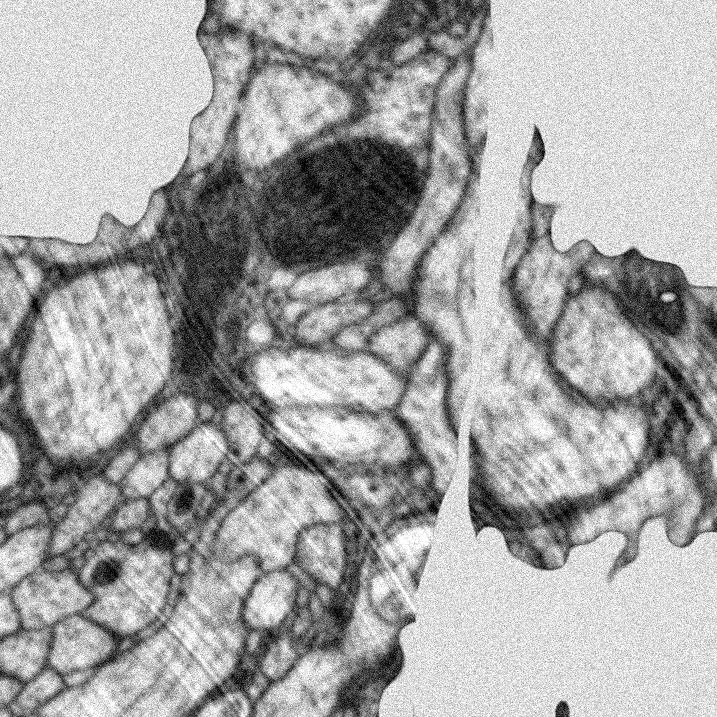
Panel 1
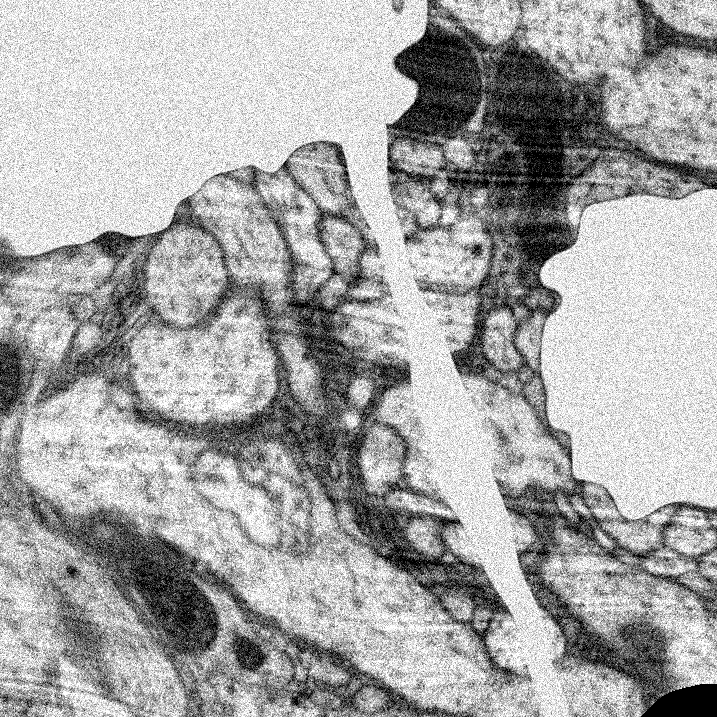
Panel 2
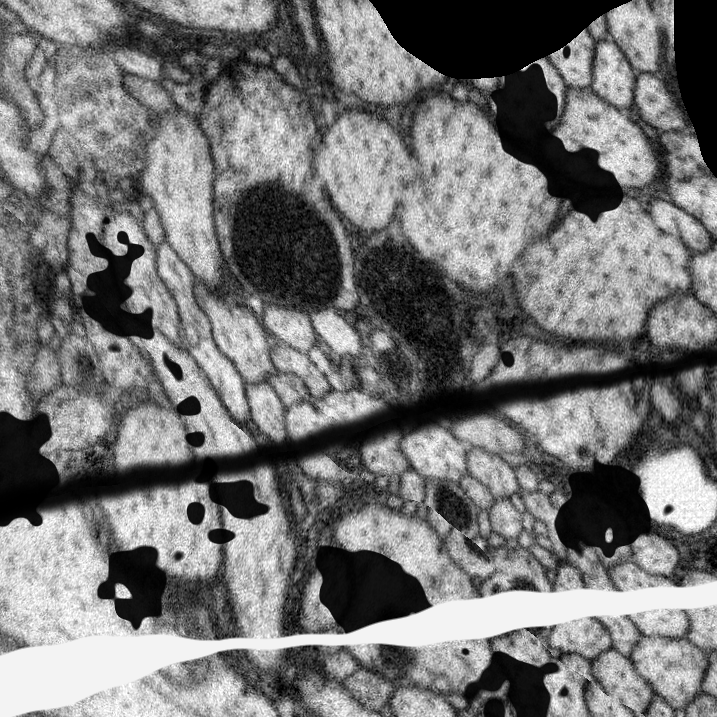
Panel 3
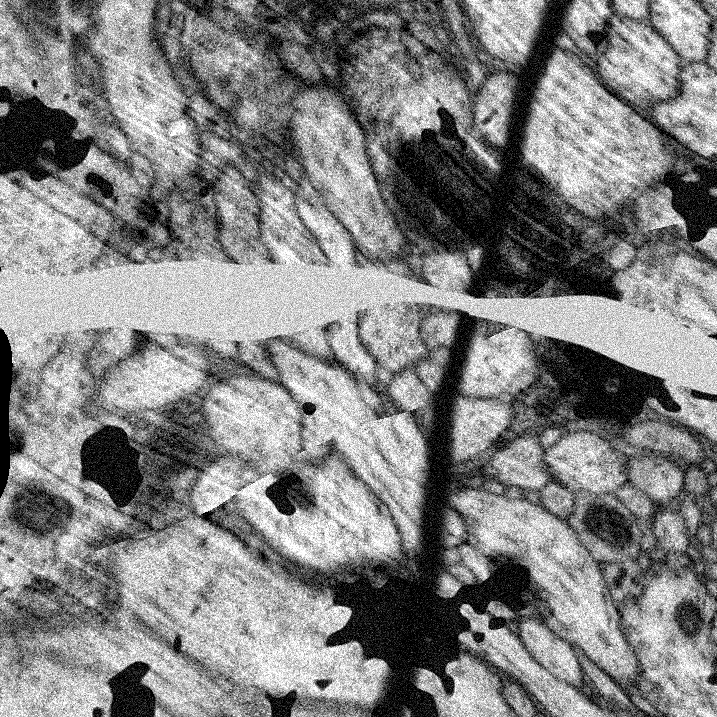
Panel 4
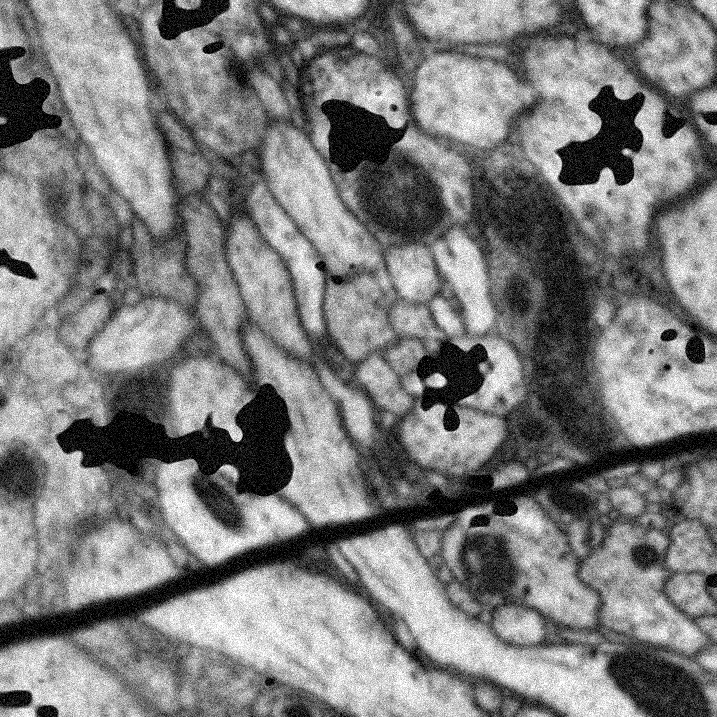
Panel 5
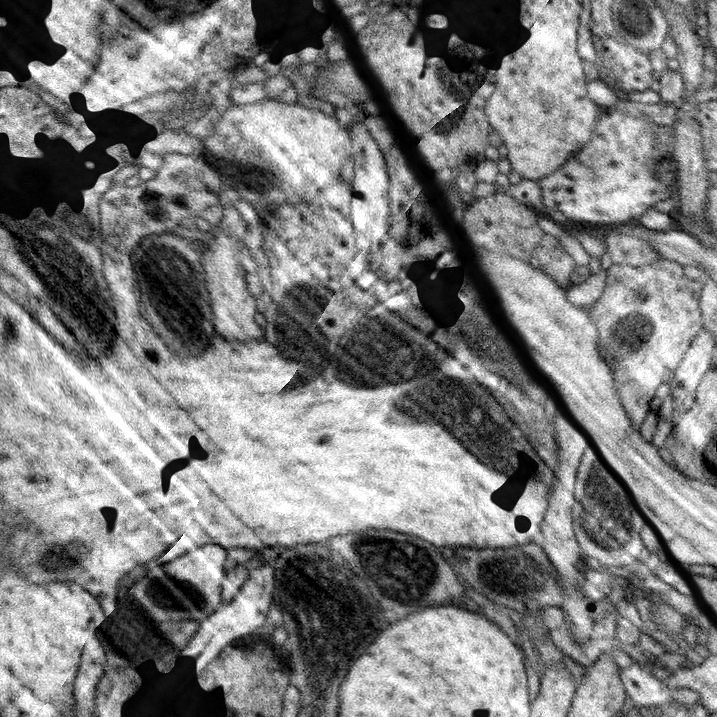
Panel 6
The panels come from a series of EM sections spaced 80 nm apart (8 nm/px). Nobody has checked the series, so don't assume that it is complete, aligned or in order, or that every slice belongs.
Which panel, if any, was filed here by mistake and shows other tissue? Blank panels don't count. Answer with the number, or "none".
6

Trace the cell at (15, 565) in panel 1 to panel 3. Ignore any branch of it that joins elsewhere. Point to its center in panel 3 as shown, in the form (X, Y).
(658, 615)

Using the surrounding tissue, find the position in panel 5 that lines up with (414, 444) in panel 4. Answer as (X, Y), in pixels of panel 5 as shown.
(338, 446)

